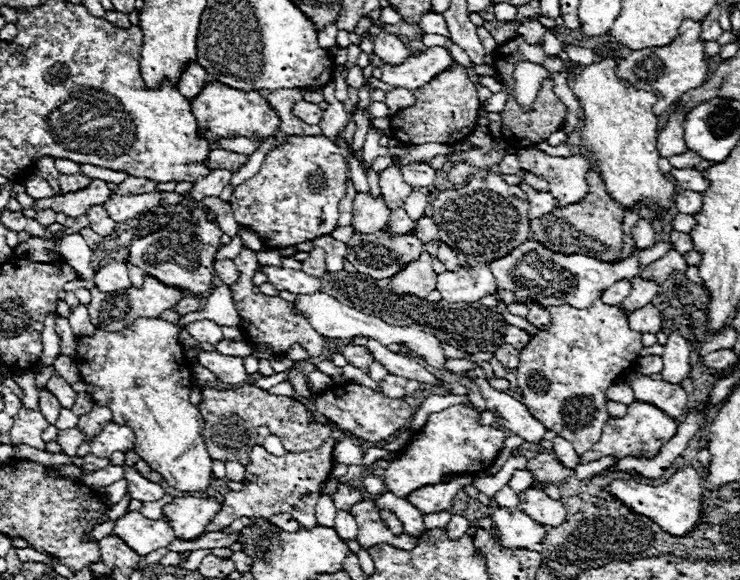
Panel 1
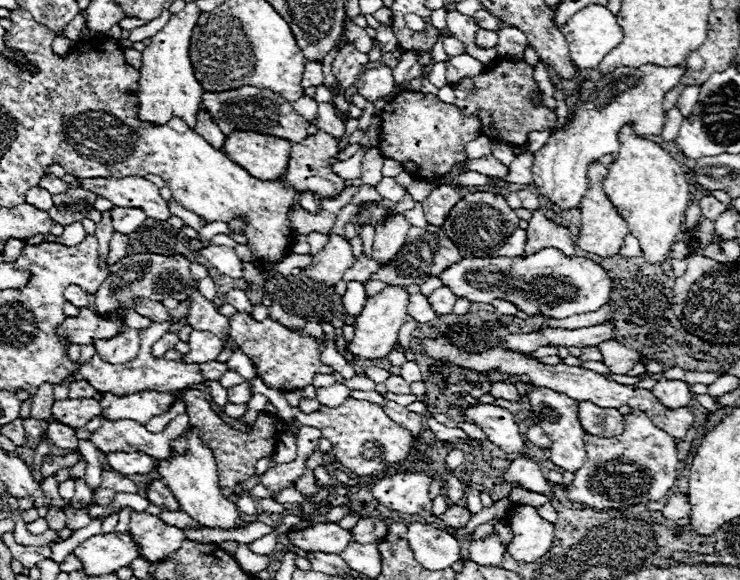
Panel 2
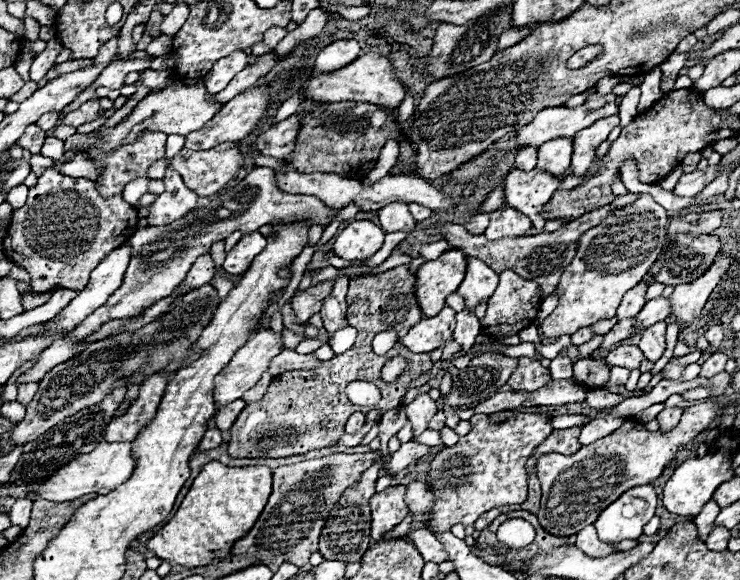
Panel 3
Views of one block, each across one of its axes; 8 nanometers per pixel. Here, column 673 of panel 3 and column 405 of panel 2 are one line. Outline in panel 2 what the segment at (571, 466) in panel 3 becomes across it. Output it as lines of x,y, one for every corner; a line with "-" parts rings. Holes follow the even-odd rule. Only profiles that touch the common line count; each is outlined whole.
346,398
344,404
338,408
322,406
320,412
312,412
312,414
304,414
300,410
288,408
288,410
282,410
280,416
282,418
296,416
298,422
320,428
322,436
330,440
332,444
330,454
336,458
336,462
340,462
346,470
354,472
360,478
370,478
370,476
378,476
386,472
392,464
406,460
406,456
412,450
412,440
414,440
412,434
406,428
398,426
394,420
390,420
384,414
382,406
372,402

